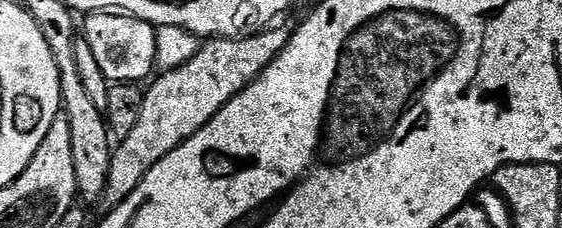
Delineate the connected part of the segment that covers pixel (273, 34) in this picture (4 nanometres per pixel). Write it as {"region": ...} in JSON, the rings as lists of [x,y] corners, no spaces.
{"region":[[[274,25],[248,39],[213,37],[198,46],[191,61],[170,71],[161,71],[145,87],[135,129],[131,129],[127,138],[113,148],[111,173],[107,175],[107,189],[103,196],[106,208],[120,205],[141,184],[143,177],[147,177],[147,173],[167,157],[167,153],[199,133],[199,129],[203,129],[203,125],[207,125],[207,121],[211,121],[211,117],[215,117],[231,97],[250,87],[269,68],[271,61],[281,56],[289,44],[289,36],[288,30]]]}

